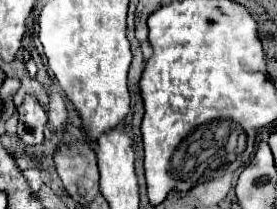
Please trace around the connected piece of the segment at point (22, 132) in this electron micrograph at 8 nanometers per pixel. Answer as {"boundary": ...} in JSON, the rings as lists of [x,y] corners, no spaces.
{"boundary":[[[27,95],[23,105],[17,107],[19,111],[19,129],[17,135],[27,145],[39,145],[43,143],[43,129],[47,125],[47,113],[39,105],[39,101],[33,95]]]}

